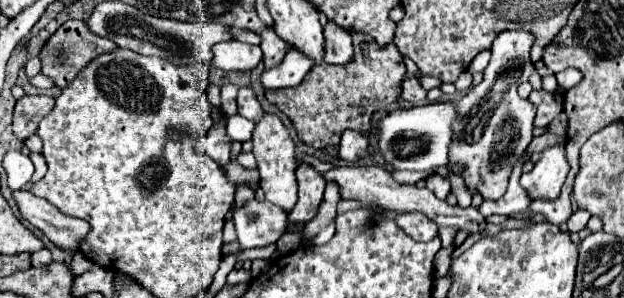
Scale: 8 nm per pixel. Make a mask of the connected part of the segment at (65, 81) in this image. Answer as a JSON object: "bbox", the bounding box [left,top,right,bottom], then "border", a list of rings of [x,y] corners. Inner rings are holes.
{"bbox":[40,20,114,88],"border":[[[68,20],[68,22],[64,22],[64,24],[50,36],[50,40],[46,42],[46,46],[44,46],[42,52],[40,52],[40,60],[42,60],[42,64],[44,64],[44,66],[42,66],[42,74],[54,78],[54,82],[56,82],[58,88],[64,88],[64,86],[68,86],[68,84],[76,78],[76,74],[78,74],[92,58],[96,58],[96,56],[102,54],[102,52],[110,52],[110,50],[114,50],[112,40],[104,40],[104,38],[100,38],[100,36],[92,36],[92,32],[88,32],[88,26],[86,26],[84,20]]]}

